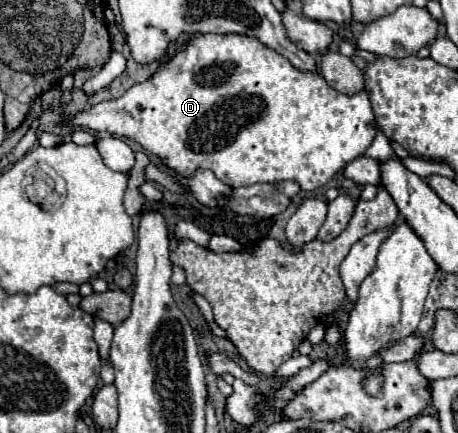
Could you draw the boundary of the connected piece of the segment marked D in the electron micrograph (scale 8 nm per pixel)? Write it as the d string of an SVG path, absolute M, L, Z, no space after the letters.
M196 34L186 44L184 50L180 50L178 54L174 54L148 80L144 80L140 84L134 84L118 100L94 104L88 110L72 116L70 118L70 126L86 126L88 130L94 130L94 132L106 130L106 132L110 132L114 136L120 136L120 138L132 138L132 140L136 140L146 150L148 156L158 156L158 160L164 166L170 166L170 170L174 170L176 174L194 174L194 170L206 168L206 170L212 170L216 174L216 178L220 178L230 188L250 186L250 184L258 184L258 182L266 184L266 182L294 180L306 192L312 192L312 190L322 188L324 184L328 184L338 170L342 170L354 158L362 156L366 152L366 148L372 144L374 136L378 134L378 128L374 124L374 112L372 112L372 106L370 106L366 90L360 92L360 94L354 94L354 96L340 94L334 88L330 88L328 84L324 84L322 76L296 70L284 56L280 56L280 54L272 52L270 48L262 46L262 42L258 42L258 38L250 38L250 36L242 36L242 34Z

